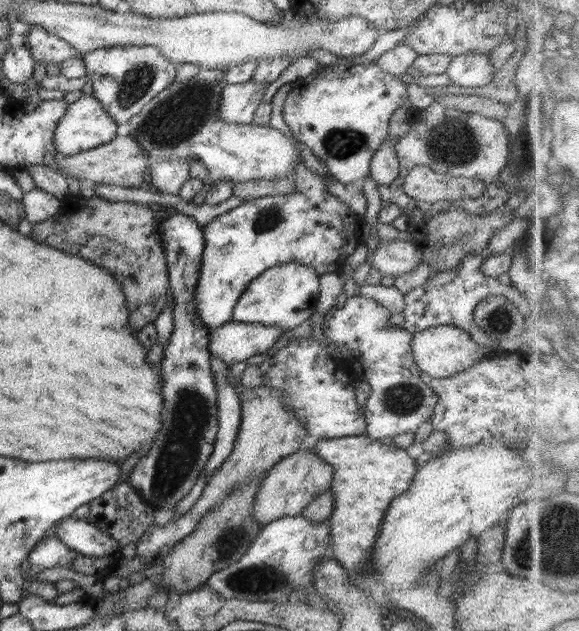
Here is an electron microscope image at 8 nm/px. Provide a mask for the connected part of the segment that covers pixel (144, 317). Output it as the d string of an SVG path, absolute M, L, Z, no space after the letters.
M68 194L63 199L64 206L49 219L36 223L29 237L40 244L46 244L64 252L72 252L88 262L105 268L119 282L127 302L129 325L134 333L139 333L147 324L154 323L161 310L167 306L166 288L169 284L166 257L159 235L159 220L150 205L132 201L109 201L94 195Z

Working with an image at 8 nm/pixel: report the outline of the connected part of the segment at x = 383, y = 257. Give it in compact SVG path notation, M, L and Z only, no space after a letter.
M410 240L382 241L375 250L370 255L369 264L383 275L397 277L408 274L422 263L420 249Z

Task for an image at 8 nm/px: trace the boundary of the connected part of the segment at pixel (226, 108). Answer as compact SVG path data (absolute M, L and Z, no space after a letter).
M252 79L244 84L225 84L221 92L217 118L230 124L252 123L267 87L265 82L254 82Z

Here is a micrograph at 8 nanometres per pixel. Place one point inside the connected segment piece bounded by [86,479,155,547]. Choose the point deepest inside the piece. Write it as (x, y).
(120, 512)

